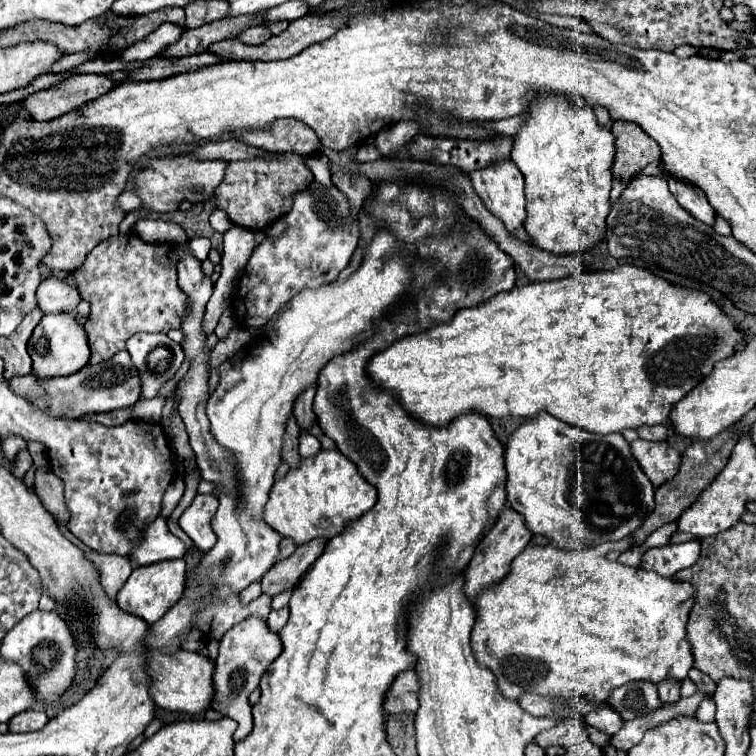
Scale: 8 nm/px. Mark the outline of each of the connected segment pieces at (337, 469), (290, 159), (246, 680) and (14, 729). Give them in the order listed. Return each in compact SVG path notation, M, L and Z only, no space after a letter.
M319 451L315 457L301 459L297 469L291 469L271 489L271 499L265 505L265 521L283 537L291 537L295 545L311 539L333 539L347 523L359 519L377 503L377 489L363 479L357 467L339 451Z
M277 155L277 159L253 159L229 163L223 183L215 191L215 207L223 209L235 225L257 231L269 227L273 221L281 219L291 211L293 195L307 191L313 183L313 173L299 155Z
M247 617L245 621L237 623L235 627L231 627L225 635L223 641L219 641L219 657L215 659L217 667L215 667L215 701L213 701L213 709L221 711L223 715L235 719L239 723L233 739L241 741L251 733L253 727L253 717L251 717L251 705L249 705L249 693L253 689L259 687L259 679L261 675L267 671L269 663L279 657L279 653L283 651L281 639L277 633L271 633L267 627L267 621L261 617Z
M29 709L25 713L15 715L9 721L9 731L11 733L27 733L27 731L39 731L41 727L45 727L45 723L49 721L49 717L45 715L45 711L37 711L37 709Z

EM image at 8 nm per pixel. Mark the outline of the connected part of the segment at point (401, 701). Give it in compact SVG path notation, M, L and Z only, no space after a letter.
M403 671L393 681L387 697L385 697L385 711L389 715L393 713L415 713L419 709L419 677L417 671Z

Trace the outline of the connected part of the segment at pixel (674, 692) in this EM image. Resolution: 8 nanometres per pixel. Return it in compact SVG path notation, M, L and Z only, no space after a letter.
M659 683L657 689L659 689L659 699L663 703L677 703L679 701L679 687L681 683Z

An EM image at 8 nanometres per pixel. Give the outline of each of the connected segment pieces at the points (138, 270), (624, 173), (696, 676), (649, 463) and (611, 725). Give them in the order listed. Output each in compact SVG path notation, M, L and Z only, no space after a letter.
M127 233L127 235L115 235L105 241L101 241L85 259L81 269L75 271L77 283L79 283L79 293L83 299L91 303L91 313L85 327L87 341L91 347L91 359L89 365L97 365L101 361L111 359L117 351L125 349L125 343L129 335L141 333L141 331L165 331L169 333L171 329L179 329L183 317L189 311L189 299L187 295L179 289L177 285L177 253L171 243L161 243L161 245L149 245L137 235Z
M615 121L611 133L615 135L617 147L611 171L617 179L625 183L639 175L641 167L661 157L661 149L657 147L657 143L653 143L653 139L649 139L649 135L645 135L635 123Z
M695 667L689 671L689 679L697 685L697 689L701 691L701 693L705 693L707 697L711 697L713 695L713 691L717 689L717 683L713 681L713 679L709 679L705 673L701 673L701 671L697 671Z
M637 439L631 443L631 451L655 487L671 481L679 471L681 455L667 441Z
M601 705L595 711L589 711L583 719L587 721L589 727L609 733L609 735L615 735L623 727L623 719L609 705Z

